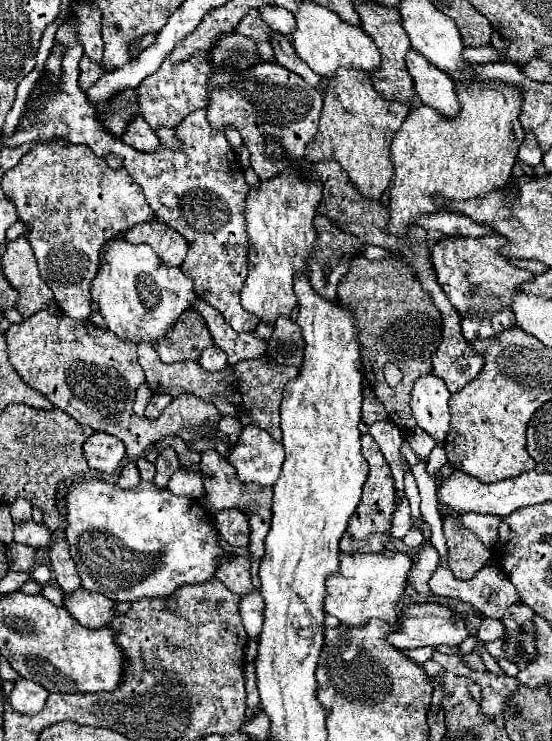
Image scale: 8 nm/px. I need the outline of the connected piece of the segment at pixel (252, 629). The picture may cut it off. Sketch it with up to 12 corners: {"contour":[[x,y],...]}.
{"contour":[[259,591],[240,601],[247,635],[255,639],[263,627],[263,597]]}

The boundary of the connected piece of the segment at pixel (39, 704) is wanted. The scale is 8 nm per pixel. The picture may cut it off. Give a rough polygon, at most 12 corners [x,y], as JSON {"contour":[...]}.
{"contour":[[19,679],[9,697],[17,713],[39,713],[49,691]]}

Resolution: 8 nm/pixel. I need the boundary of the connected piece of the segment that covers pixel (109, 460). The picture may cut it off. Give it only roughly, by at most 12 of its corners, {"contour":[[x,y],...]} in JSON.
{"contour":[[93,433],[83,449],[89,467],[115,473],[125,445]]}

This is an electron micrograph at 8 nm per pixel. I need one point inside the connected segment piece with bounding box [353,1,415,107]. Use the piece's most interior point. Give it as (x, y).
(383, 24)

